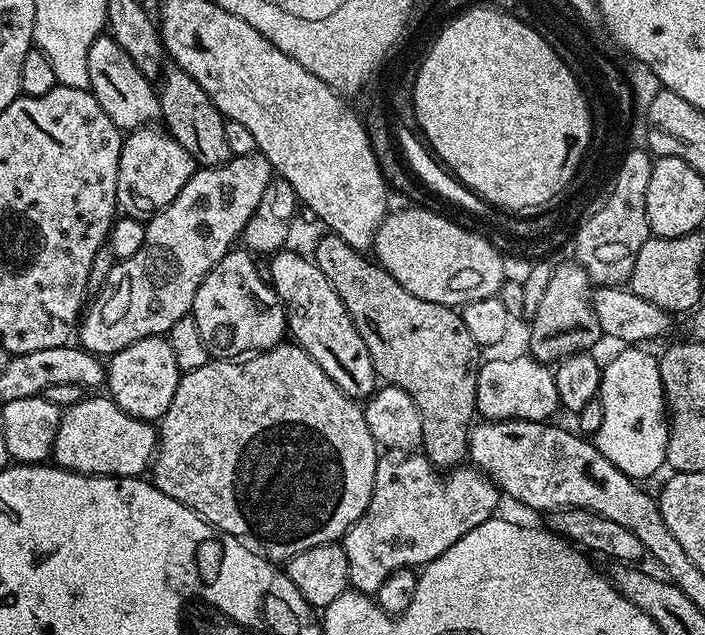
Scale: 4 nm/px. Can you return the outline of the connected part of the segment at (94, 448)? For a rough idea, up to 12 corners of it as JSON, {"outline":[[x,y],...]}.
{"outline":[[107,395],[65,407],[55,467],[87,476],[149,469],[158,432]]}

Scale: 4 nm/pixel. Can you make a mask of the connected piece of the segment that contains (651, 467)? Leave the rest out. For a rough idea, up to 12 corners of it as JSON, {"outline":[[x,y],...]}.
{"outline":[[624,346],[600,374],[594,443],[631,480],[668,458],[660,361]]}

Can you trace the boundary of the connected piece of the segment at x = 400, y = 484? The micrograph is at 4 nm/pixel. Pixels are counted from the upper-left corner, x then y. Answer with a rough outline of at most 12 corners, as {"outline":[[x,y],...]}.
{"outline":[[377,459],[342,537],[348,583],[375,594],[493,519],[479,468]]}

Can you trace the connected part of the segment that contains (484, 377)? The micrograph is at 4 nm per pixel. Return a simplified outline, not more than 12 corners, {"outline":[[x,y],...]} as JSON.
{"outline":[[531,355],[476,368],[484,420],[539,420],[559,405],[553,369]]}

